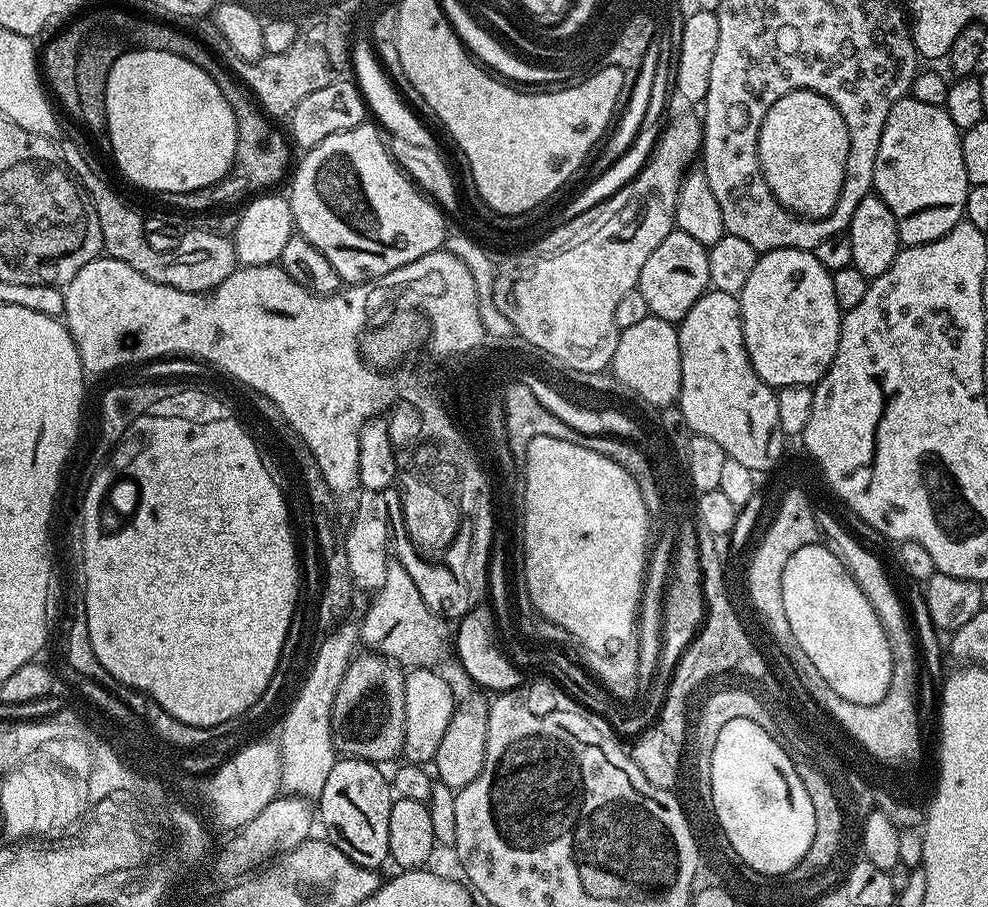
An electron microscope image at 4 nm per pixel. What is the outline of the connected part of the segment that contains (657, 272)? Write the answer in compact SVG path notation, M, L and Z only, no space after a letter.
M674 230L666 234L665 240L658 245L658 250L646 258L646 266L642 266L642 274L638 290L642 298L646 298L646 306L651 315L679 322L702 298L704 292L710 288L710 262L708 261L708 248L702 242L694 242L690 234Z

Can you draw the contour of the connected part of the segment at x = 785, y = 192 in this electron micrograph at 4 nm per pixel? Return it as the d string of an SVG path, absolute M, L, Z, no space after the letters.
M791 91L774 102L759 131L759 162L771 192L793 215L809 220L829 216L845 182L849 131L841 112L816 91Z

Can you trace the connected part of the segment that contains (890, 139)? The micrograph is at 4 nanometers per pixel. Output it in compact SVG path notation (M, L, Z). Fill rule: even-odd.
M911 94L905 96L903 100L894 102L894 106L890 110L890 118L886 118L886 126L882 130L882 142L878 142L878 162L874 162L874 182L872 183L872 187L875 195L886 202L890 214L894 214L901 245L911 246L913 244L934 242L938 238L942 238L942 234L954 230L954 226L958 226L961 220L965 219L964 207L966 206L966 194L968 193L970 185L966 178L966 162L962 162L961 135L961 129L956 128L954 122L950 122L950 114L944 107L930 105L927 102L920 102Z

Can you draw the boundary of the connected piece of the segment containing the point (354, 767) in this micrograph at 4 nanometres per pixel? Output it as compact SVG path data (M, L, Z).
M351 758L337 759L334 770L326 777L326 786L322 786L322 794L318 798L318 820L324 823L327 839L333 846L346 854L362 867L379 869L383 860L389 859L388 843L390 842L390 810L394 793L389 777L384 776L385 769L370 760L354 760Z

